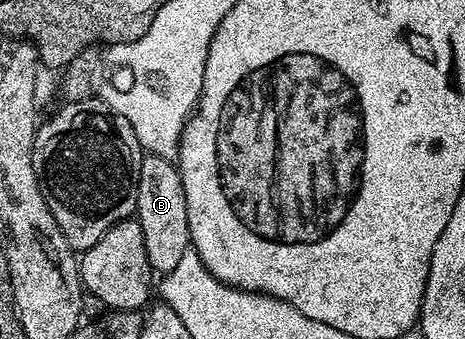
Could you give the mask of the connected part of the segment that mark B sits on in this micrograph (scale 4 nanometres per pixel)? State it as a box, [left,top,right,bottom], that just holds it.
[136,154,190,275]

